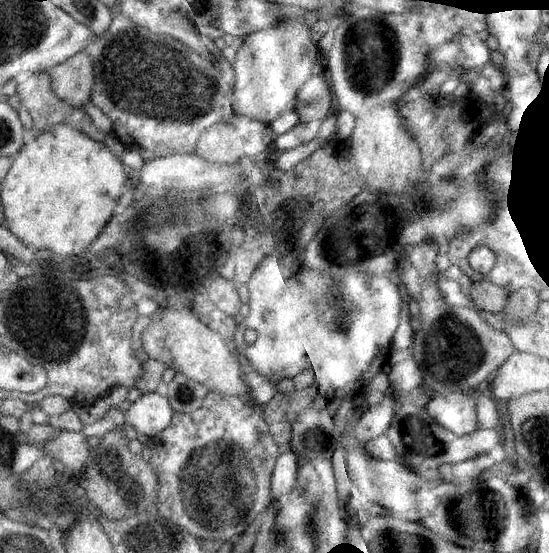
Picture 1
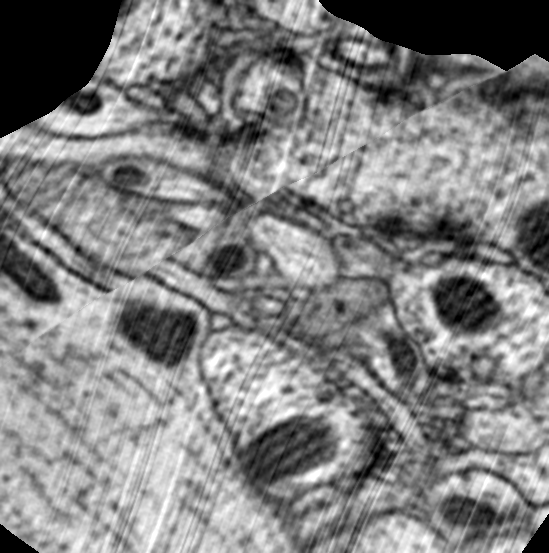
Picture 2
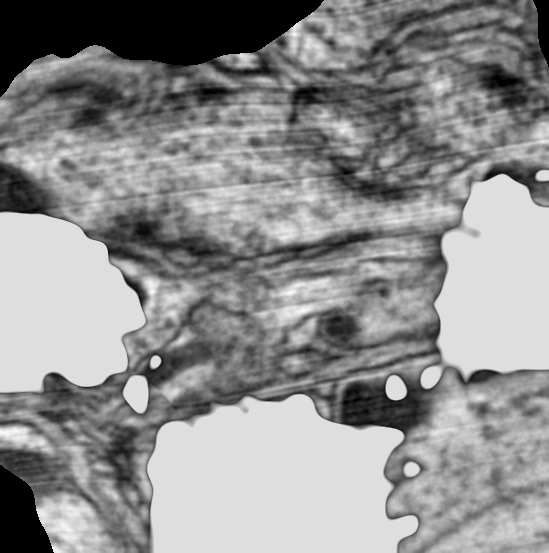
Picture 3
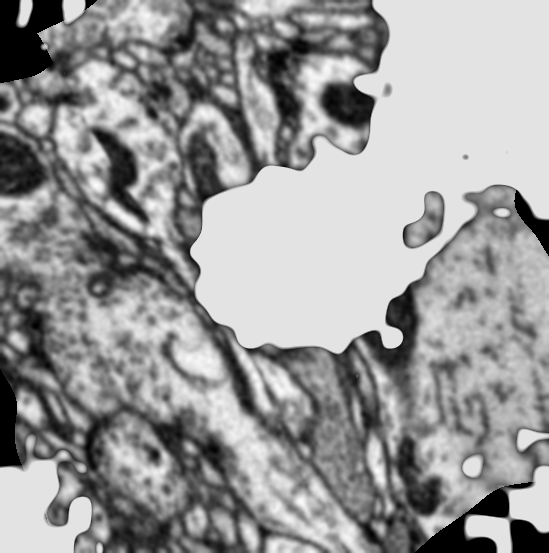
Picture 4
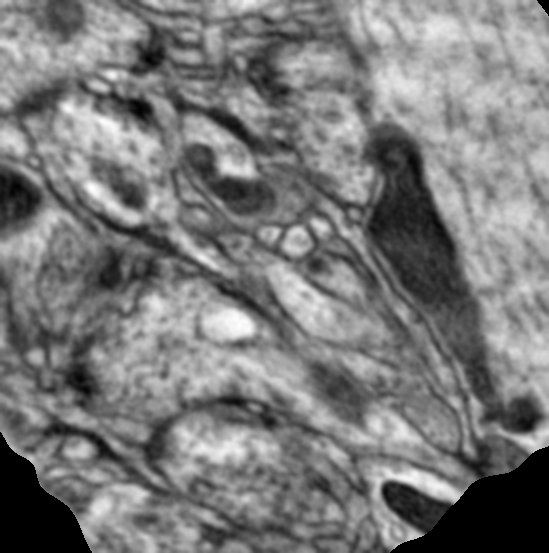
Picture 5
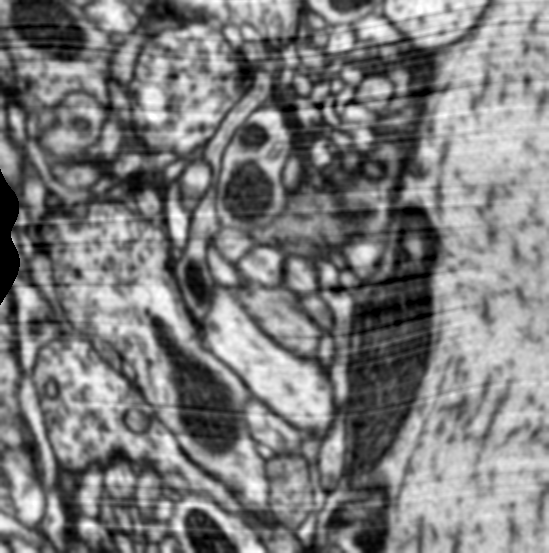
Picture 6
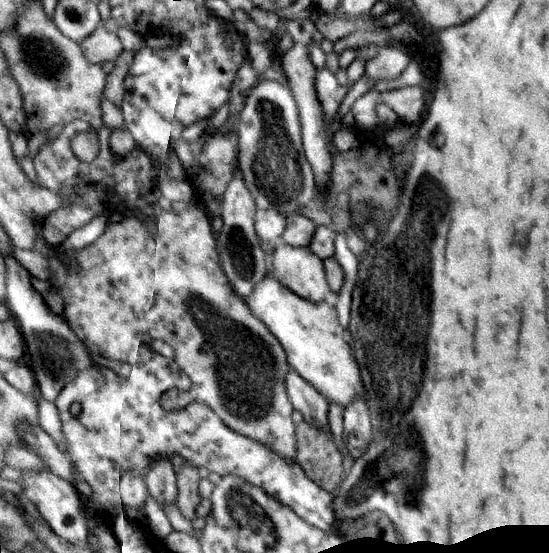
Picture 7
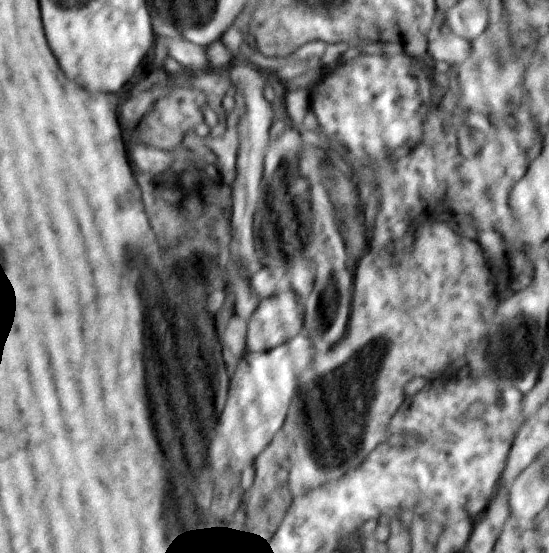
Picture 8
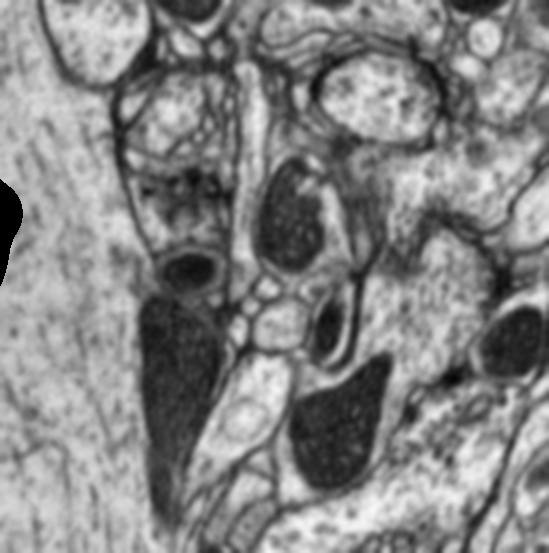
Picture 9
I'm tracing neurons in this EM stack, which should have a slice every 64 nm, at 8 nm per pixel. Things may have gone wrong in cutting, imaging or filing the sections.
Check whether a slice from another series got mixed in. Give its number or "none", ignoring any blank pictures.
1

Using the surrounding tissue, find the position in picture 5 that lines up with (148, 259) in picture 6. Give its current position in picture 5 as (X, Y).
(200, 302)

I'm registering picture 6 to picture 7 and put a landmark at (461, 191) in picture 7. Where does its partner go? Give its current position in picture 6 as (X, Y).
(447, 226)

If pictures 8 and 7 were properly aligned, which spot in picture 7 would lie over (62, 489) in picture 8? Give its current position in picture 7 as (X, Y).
(523, 422)

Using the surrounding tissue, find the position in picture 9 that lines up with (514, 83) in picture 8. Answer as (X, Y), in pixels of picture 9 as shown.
(528, 100)

